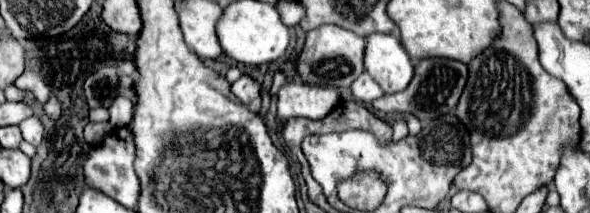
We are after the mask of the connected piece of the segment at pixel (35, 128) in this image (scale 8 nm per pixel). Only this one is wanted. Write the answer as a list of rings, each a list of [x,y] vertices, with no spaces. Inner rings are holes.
[[[28,117],[24,119],[24,123],[20,123],[20,131],[24,135],[24,141],[32,143],[32,145],[40,145],[42,137],[44,137],[44,127],[42,127],[42,121],[38,117]]]

